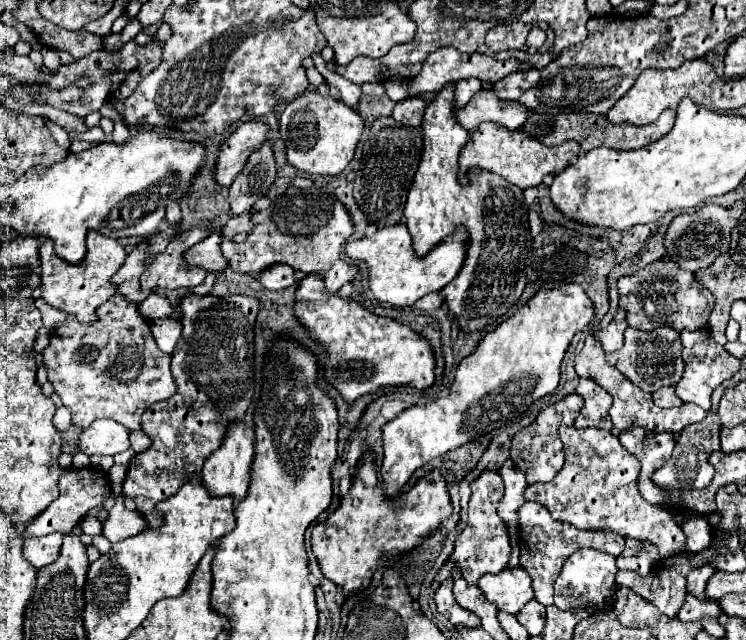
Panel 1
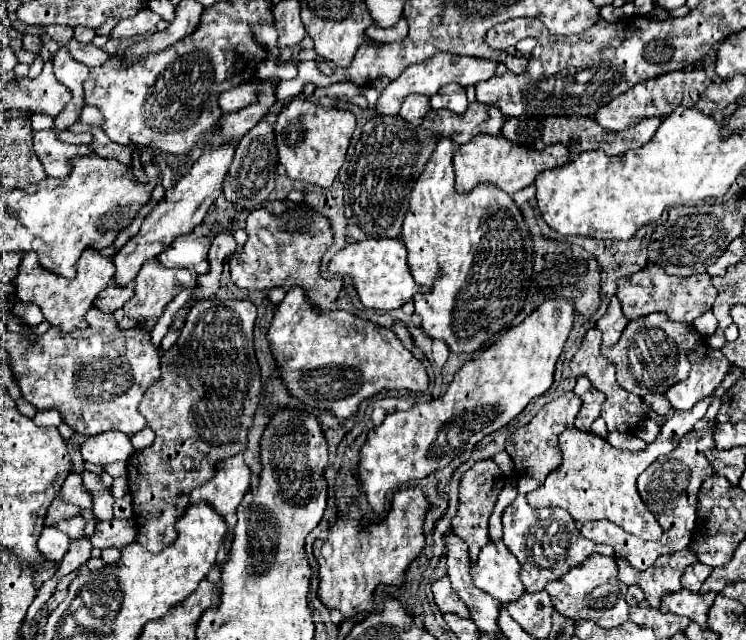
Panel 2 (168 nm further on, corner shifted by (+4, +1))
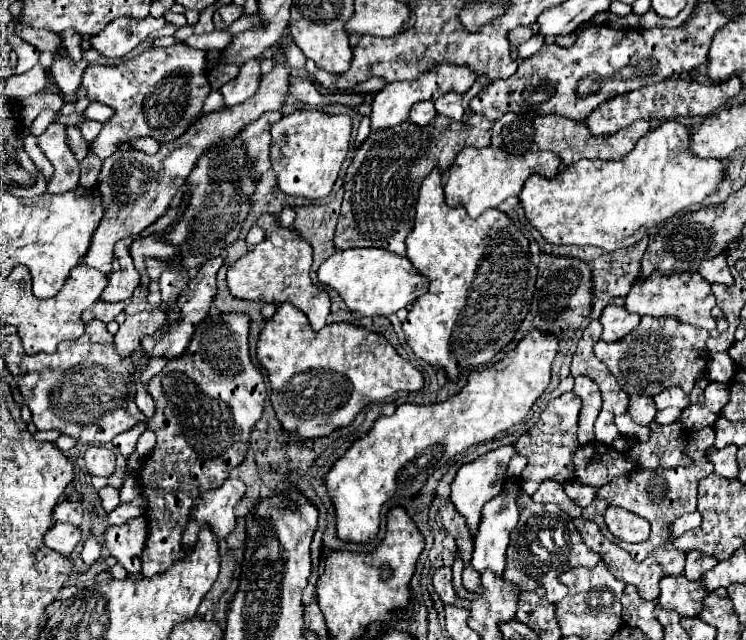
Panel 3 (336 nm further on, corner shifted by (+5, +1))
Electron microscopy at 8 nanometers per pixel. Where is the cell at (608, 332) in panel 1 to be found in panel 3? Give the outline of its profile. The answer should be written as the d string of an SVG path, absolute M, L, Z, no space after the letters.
M619 297L619 299L613 299L603 309L599 321L603 325L601 339L607 341L607 343L613 343L613 341L623 339L627 333L631 333L639 325L641 317L635 315L635 313L627 313L625 311L625 299Z

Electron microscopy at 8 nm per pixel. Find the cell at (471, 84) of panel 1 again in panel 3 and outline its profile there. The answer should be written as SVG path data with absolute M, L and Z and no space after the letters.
M443 95L443 99L435 101L435 109L437 109L439 115L445 115L453 121L459 121L463 117L461 95Z

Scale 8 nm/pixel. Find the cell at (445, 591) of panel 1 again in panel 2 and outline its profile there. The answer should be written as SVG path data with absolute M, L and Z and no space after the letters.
M448 577L438 579L432 585L432 593L434 593L434 601L442 613L456 613L460 617L470 617L468 607L464 607L464 603L460 603L460 597L452 589Z

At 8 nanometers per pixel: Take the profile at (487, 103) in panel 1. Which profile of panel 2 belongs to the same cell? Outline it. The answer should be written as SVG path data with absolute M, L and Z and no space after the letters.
M472 101L464 115L448 109L430 109L418 127L398 115L372 117L362 127L362 135L340 175L340 181L344 183L348 237L352 241L370 237L398 237L402 231L404 209L408 209L410 191L436 147L436 135L450 137L454 143L468 143L478 133L500 135L504 121L506 117L498 107L484 105L480 101Z

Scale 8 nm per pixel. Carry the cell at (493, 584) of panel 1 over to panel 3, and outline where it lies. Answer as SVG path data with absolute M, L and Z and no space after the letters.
M501 491L489 503L485 503L471 559L471 565L479 573L483 573L487 567L497 575L503 573L509 535L519 521L519 507L517 507L519 495L521 491L517 493Z

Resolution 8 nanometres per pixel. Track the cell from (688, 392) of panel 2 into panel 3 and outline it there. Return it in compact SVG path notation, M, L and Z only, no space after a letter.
M669 387L661 393L657 393L653 397L655 401L655 407L661 411L661 409L667 409L667 407L679 407L679 409L685 409L689 405L689 397L683 393L681 387Z

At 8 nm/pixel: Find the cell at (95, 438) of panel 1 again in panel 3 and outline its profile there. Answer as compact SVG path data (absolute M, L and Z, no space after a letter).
M89 447L83 459L93 477L111 477L115 473L115 453L107 447Z

